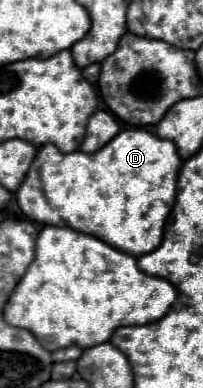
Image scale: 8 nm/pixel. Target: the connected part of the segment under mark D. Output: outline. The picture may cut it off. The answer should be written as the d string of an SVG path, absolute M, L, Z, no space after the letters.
M124 129L94 153L62 153L48 143L38 149L16 199L30 221L68 225L114 245L114 249L142 257L162 243L180 167L182 159L174 141L146 129Z

